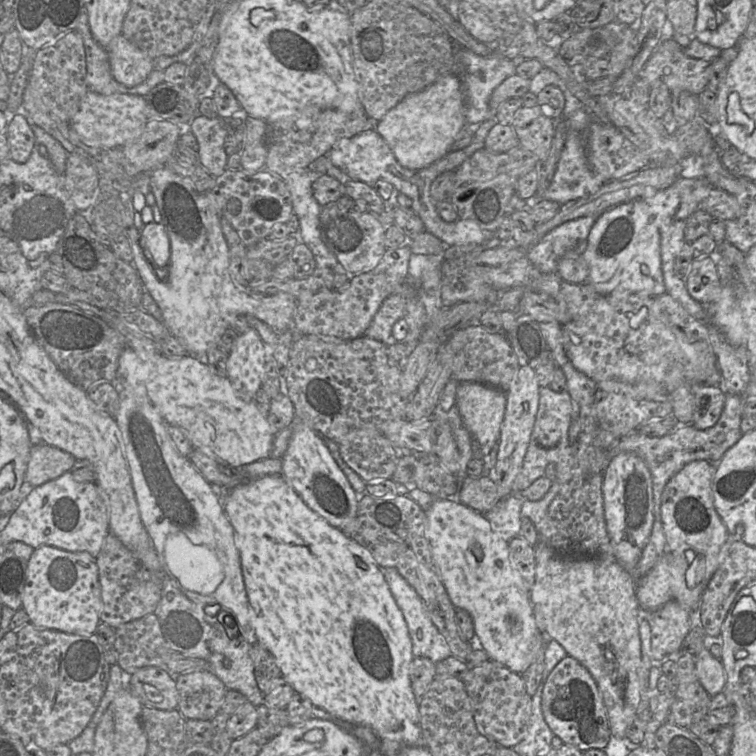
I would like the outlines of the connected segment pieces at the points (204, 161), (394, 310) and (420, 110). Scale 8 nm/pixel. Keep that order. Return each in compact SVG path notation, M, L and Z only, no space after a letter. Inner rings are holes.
M198 113L187 127L199 144L199 164L212 176L220 176L228 157L224 150L228 135L226 122L220 117L207 118Z
M392 293L381 304L364 335L387 346L397 343L392 335L393 325L405 317L406 299L399 293Z
M448 73L427 88L406 96L376 123L375 129L388 144L399 164L416 170L444 157L465 122L462 84L455 73Z

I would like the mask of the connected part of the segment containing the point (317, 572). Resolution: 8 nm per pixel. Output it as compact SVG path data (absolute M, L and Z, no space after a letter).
M281 474L250 479L227 491L223 508L234 529L234 540L240 555L252 627L257 642L273 655L281 670L282 678L293 687L295 692L308 698L314 706L344 721L370 728L378 739L397 732L405 724L419 726L419 704L412 691L409 676L410 664L414 658L409 631L381 573L381 567L376 564L369 552L312 511Z

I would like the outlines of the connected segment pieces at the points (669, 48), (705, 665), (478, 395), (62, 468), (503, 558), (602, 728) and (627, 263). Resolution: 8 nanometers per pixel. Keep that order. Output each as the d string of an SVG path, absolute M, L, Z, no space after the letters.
M669 38L663 40L647 60L641 71L641 78L638 79L646 80L649 85L664 84L670 92L673 90L683 90L698 95L707 87L711 62L689 57L685 54L683 47L673 38Z
M705 646L696 655L696 669L700 683L711 697L724 690L726 678L723 664Z
M462 382L457 385L456 404L466 429L481 447L481 454L488 455L500 437L507 404L506 392L484 383Z
M40 443L31 447L25 481L39 486L71 471L76 459L70 453L57 447Z
M435 497L425 510L425 536L430 545L433 563L456 609L465 609L472 617L475 635L490 659L522 674L543 648L546 636L537 626L530 589L514 566L508 542L498 536L484 514L474 511L459 500Z
M572 656L564 657L549 674L541 706L549 728L565 744L580 751L607 746L612 735L602 695L590 672Z
M642 199L618 204L598 215L582 256L588 265L587 282L601 294L640 293L657 297L666 292L661 265L660 233L656 218Z

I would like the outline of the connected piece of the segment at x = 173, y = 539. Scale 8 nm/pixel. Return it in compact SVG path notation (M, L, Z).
M170 534L165 541L164 557L170 571L187 590L212 594L224 578L215 553L204 545L193 544L185 534Z

